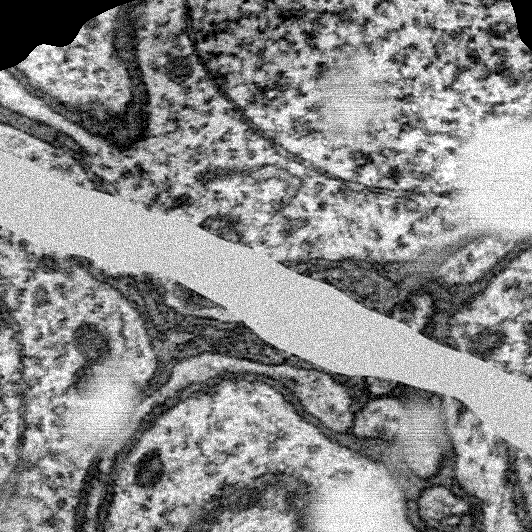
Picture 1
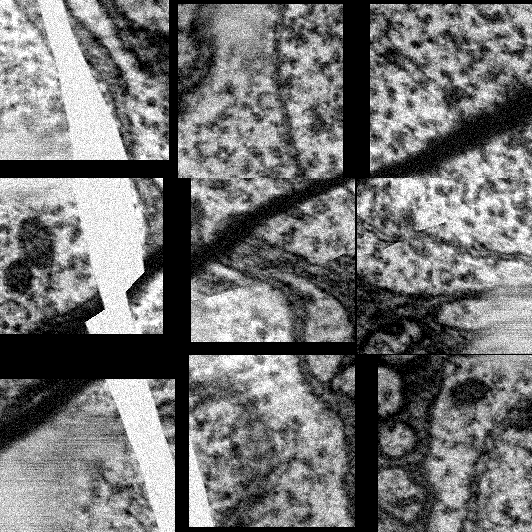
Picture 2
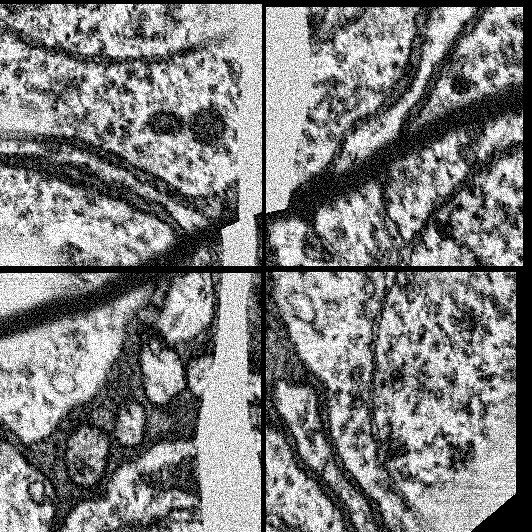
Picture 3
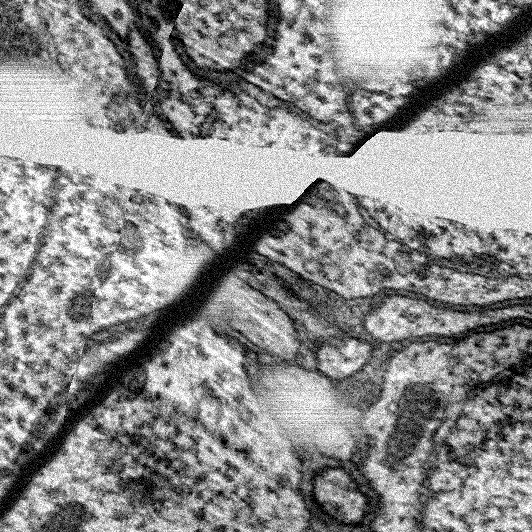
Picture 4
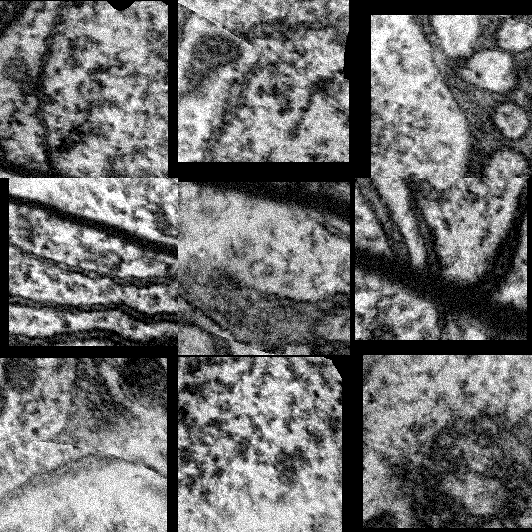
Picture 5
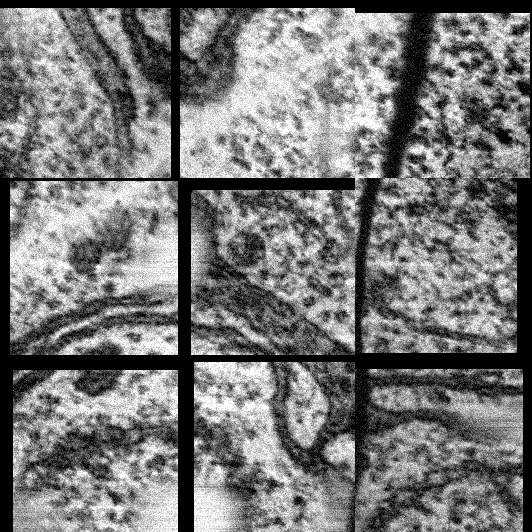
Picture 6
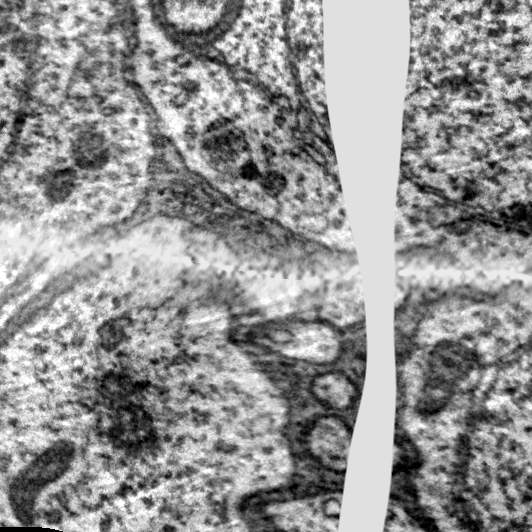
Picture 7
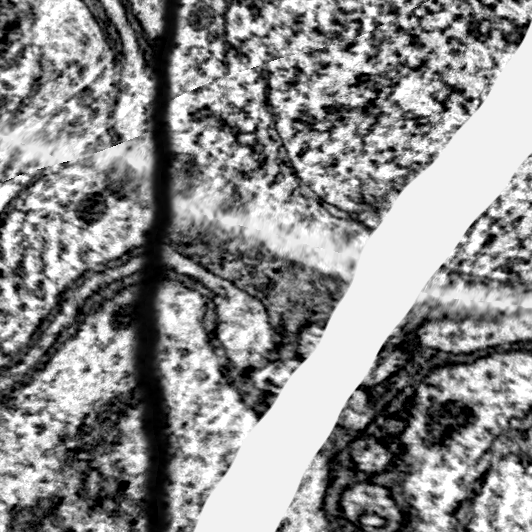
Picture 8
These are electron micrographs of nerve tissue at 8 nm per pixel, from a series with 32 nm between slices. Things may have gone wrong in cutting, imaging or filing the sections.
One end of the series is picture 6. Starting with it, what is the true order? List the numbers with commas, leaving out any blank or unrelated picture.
6, 2, 1, 8, 5, 3, 7, 4

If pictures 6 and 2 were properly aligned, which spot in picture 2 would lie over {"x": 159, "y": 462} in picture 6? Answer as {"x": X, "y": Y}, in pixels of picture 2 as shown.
{"x": 193, "y": 408}

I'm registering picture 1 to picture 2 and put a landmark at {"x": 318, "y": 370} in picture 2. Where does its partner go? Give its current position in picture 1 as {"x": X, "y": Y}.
{"x": 338, "y": 425}

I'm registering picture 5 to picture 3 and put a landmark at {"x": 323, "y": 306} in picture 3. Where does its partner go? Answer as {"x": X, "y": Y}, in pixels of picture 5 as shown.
{"x": 272, "y": 253}

